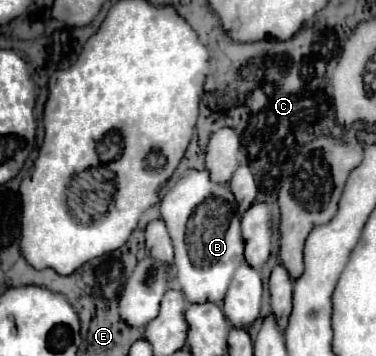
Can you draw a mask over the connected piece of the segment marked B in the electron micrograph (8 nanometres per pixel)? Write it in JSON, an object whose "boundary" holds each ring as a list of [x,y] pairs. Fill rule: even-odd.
{"boundary":[[[187,170],[161,200],[161,216],[175,246],[177,286],[189,302],[221,302],[243,258],[241,218],[229,182],[211,182],[209,170]]]}

